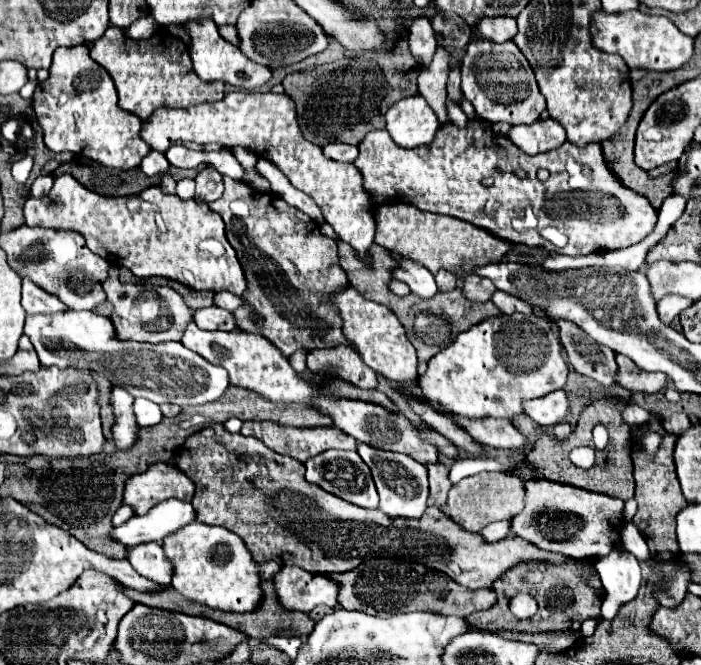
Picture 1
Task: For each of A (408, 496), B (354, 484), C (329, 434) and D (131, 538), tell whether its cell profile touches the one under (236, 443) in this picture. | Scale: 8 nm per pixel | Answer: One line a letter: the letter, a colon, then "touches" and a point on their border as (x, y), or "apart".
A: touches (402, 517)
B: touches (333, 493)
C: touches (271, 449)
D: touches (194, 510)

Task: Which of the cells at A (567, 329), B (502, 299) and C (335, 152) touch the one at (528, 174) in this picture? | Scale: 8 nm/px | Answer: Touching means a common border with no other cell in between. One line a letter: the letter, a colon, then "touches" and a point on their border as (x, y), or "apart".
A: apart
B: apart
C: touches (357, 154)

